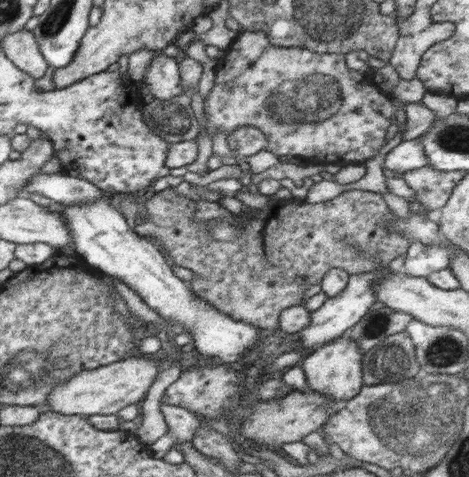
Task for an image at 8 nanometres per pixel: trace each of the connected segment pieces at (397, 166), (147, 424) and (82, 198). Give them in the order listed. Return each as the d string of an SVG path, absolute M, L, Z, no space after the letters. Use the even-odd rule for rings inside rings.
M417 138L402 141L386 154L384 167L404 174L427 166L427 159L421 144L422 142Z
M164 380L162 384L154 384L150 387L150 394L146 395L145 403L142 404L140 417L142 424L137 428L135 434L140 440L146 441L146 444L152 444L162 438L167 432L167 424L165 417L160 410L160 398L164 394L164 390L170 386L168 380Z
M39 172L34 175L26 185L22 196L29 194L42 194L52 202L60 202L66 206L72 203L90 203L100 199L105 192L98 188L92 181L78 176L59 173L46 174Z

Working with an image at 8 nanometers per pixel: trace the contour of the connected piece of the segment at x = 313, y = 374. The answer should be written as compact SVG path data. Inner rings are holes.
M340 336L316 349L302 362L302 371L308 380L307 390L328 396L338 405L354 398L363 387L362 364L364 354L352 338Z

